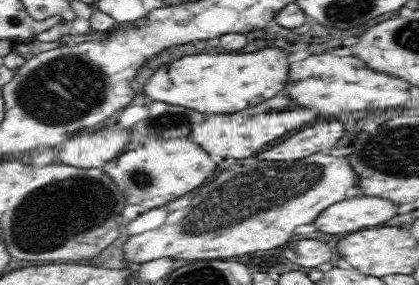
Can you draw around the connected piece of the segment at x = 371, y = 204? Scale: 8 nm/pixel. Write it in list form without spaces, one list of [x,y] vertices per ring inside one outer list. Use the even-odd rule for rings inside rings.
[[[351,194],[348,200],[341,200],[323,210],[313,222],[320,232],[348,234],[384,224],[392,216],[396,216],[396,204],[390,200],[374,196],[354,198]]]

